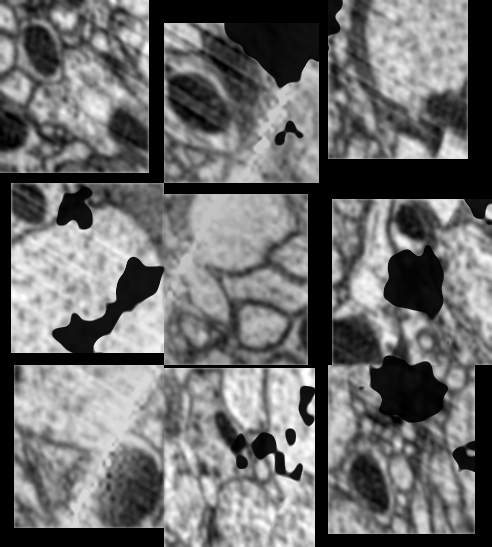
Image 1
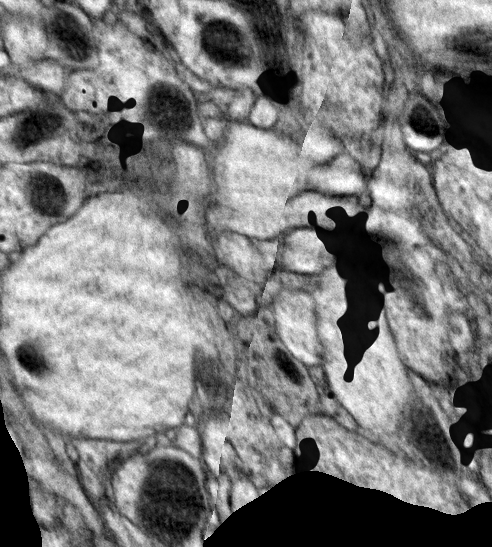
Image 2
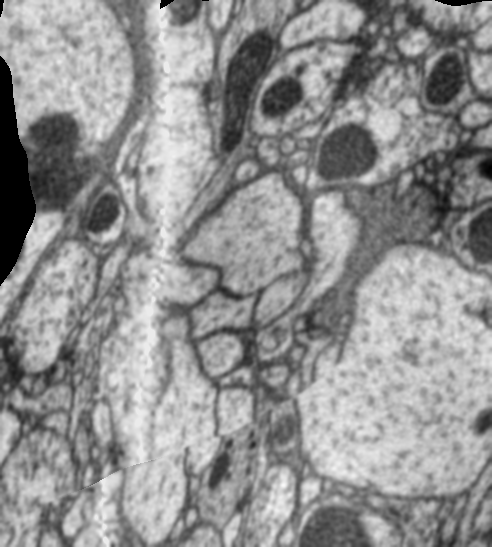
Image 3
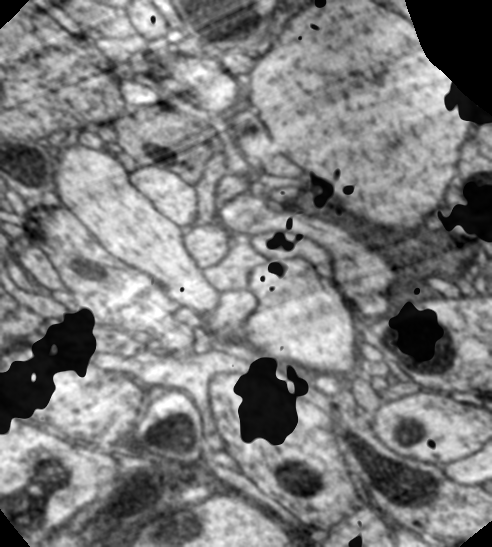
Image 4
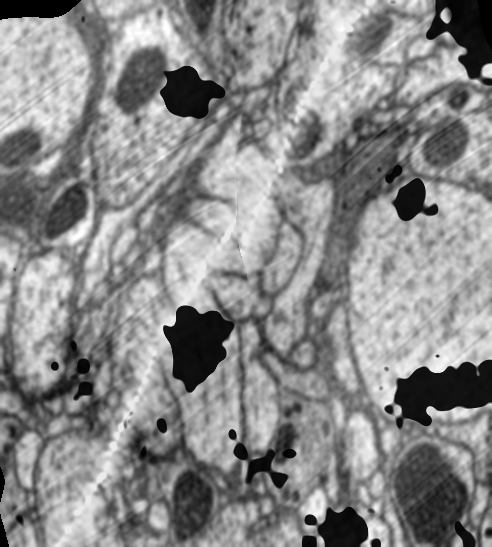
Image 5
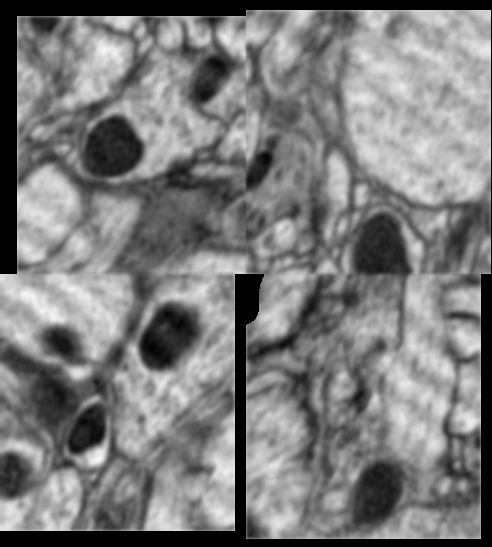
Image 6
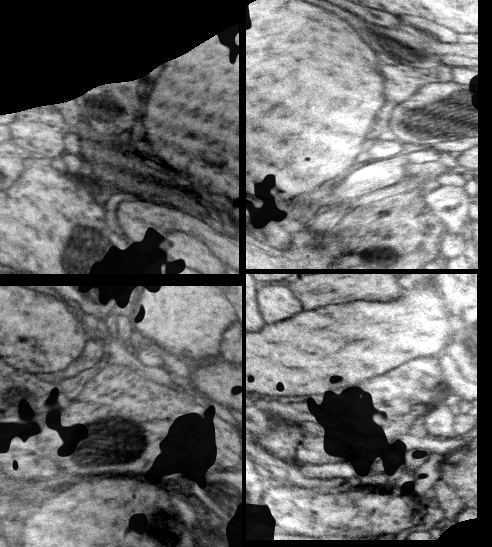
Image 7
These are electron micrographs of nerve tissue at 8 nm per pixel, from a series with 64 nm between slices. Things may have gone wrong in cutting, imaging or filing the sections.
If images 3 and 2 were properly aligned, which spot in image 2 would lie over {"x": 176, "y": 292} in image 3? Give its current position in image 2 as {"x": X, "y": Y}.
{"x": 341, "y": 182}

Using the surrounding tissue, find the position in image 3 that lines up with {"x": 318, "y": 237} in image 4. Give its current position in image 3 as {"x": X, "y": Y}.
{"x": 326, "y": 273}

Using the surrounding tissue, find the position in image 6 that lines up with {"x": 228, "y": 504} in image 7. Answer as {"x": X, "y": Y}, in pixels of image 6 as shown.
{"x": 87, "y": 422}

